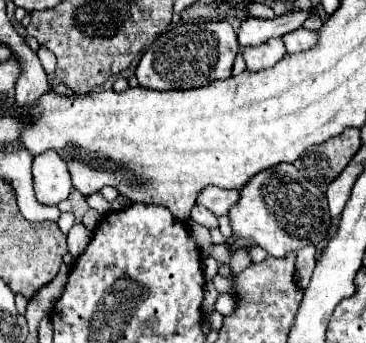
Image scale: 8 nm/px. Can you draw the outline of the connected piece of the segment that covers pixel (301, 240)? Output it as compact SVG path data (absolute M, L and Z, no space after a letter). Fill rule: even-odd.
M281 163L257 173L253 179L249 179L249 183L245 183L245 187L239 189L239 195L241 201L237 201L229 211L235 239L253 239L273 257L285 257L289 251L327 241L331 217L325 193L303 179L293 165Z

